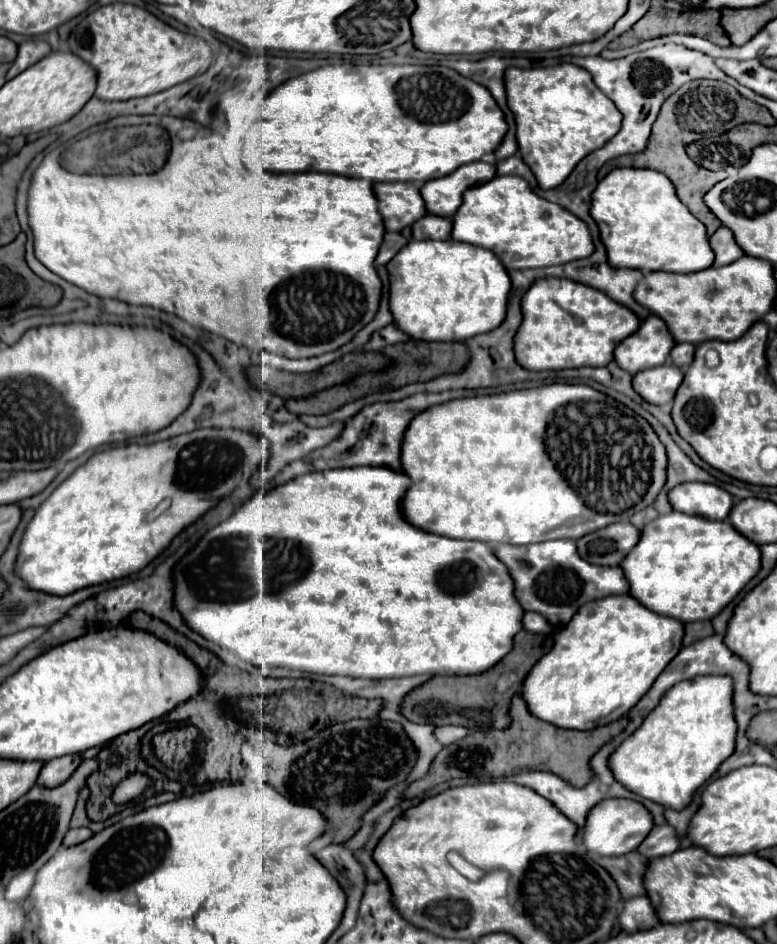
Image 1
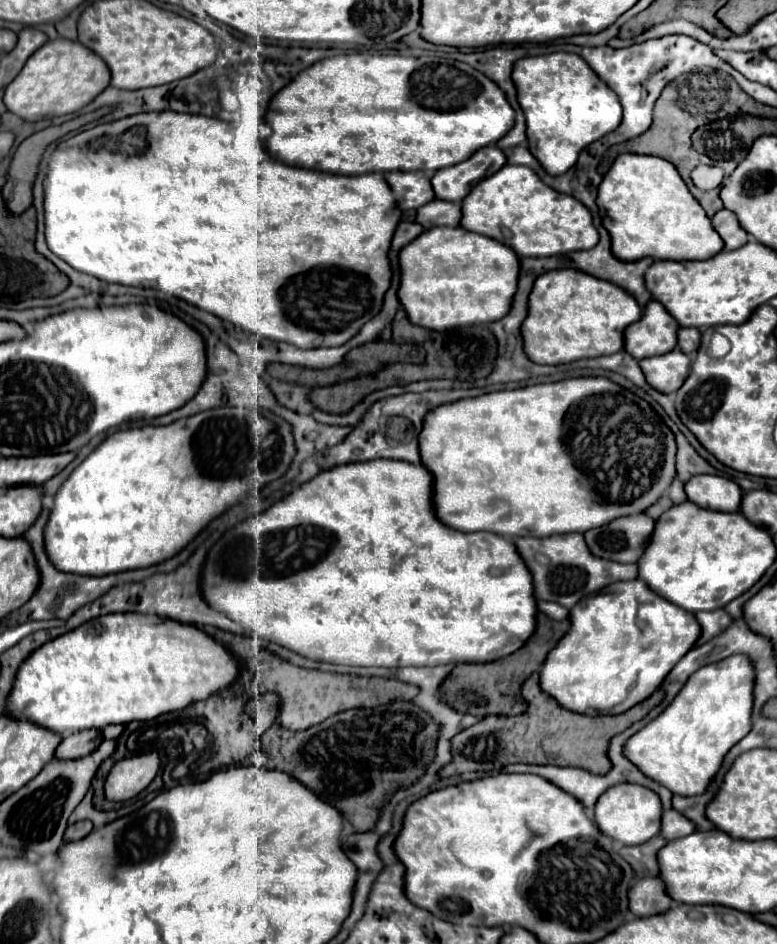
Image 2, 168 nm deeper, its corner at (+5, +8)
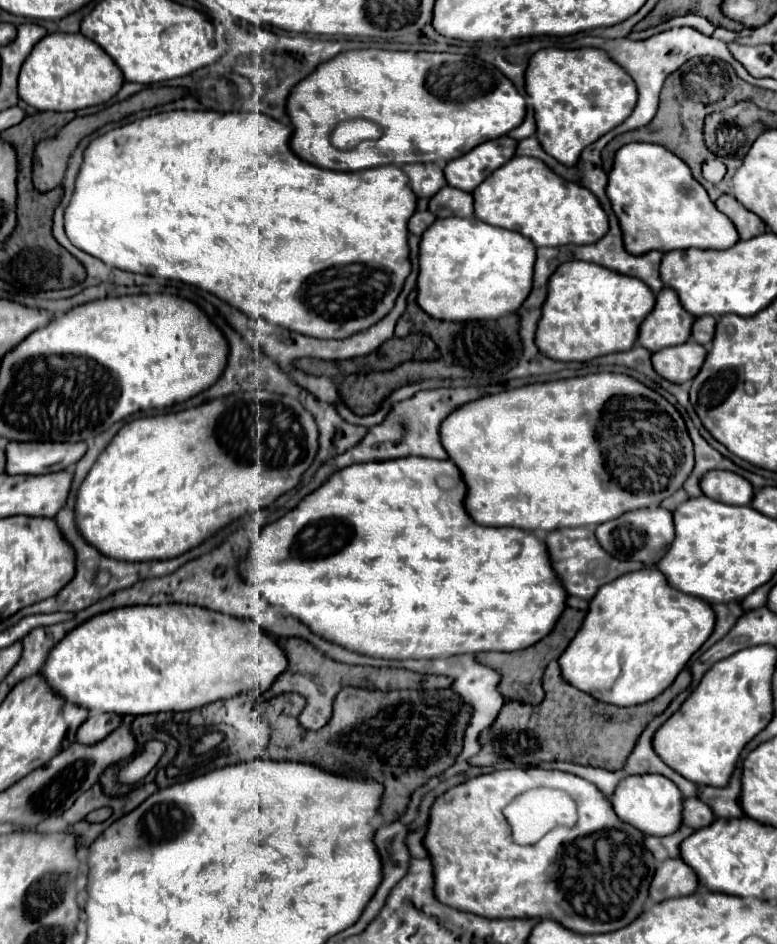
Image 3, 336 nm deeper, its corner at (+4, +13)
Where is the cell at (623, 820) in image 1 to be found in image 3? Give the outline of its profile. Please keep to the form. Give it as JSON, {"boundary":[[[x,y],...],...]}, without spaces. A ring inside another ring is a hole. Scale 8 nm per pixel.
{"boundary":[[[632,775],[622,779],[610,801],[622,821],[646,835],[672,835],[682,825],[682,791],[662,775]]]}

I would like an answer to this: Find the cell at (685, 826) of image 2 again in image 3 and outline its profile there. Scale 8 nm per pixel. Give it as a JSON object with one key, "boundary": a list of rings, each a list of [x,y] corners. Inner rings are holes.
{"boundary":[[[690,797],[684,801],[684,825],[692,827],[692,829],[700,829],[700,827],[706,827],[710,825],[716,817],[714,817],[714,811],[702,803],[698,797]]]}

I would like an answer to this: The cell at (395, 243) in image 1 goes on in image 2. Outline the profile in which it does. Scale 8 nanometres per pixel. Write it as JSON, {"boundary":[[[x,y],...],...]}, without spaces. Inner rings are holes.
{"boundary":[[[399,222],[397,230],[395,230],[395,236],[391,240],[391,250],[399,252],[405,244],[415,240],[421,232],[423,232],[423,228],[417,222]]]}

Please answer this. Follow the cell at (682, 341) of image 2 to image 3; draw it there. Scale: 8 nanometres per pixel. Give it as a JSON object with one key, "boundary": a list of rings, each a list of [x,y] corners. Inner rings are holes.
{"boundary":[[[698,317],[694,327],[692,327],[692,341],[710,347],[710,341],[714,337],[714,327],[716,327],[716,319],[714,317]]]}

